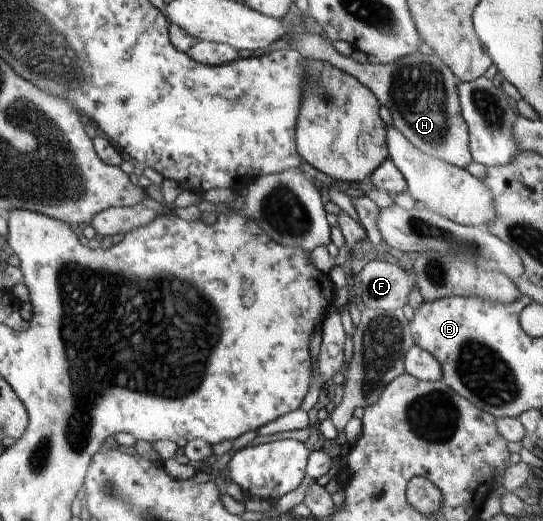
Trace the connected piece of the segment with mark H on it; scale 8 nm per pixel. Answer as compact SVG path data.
M301 32L296 36L295 50L306 60L321 60L347 72L367 86L377 97L380 106L389 108L395 128L416 149L444 160L453 166L466 169L471 164L469 148L470 131L462 116L455 75L437 55L423 53L403 56L393 64L369 64L355 62L353 58L341 56L333 43L323 34Z

